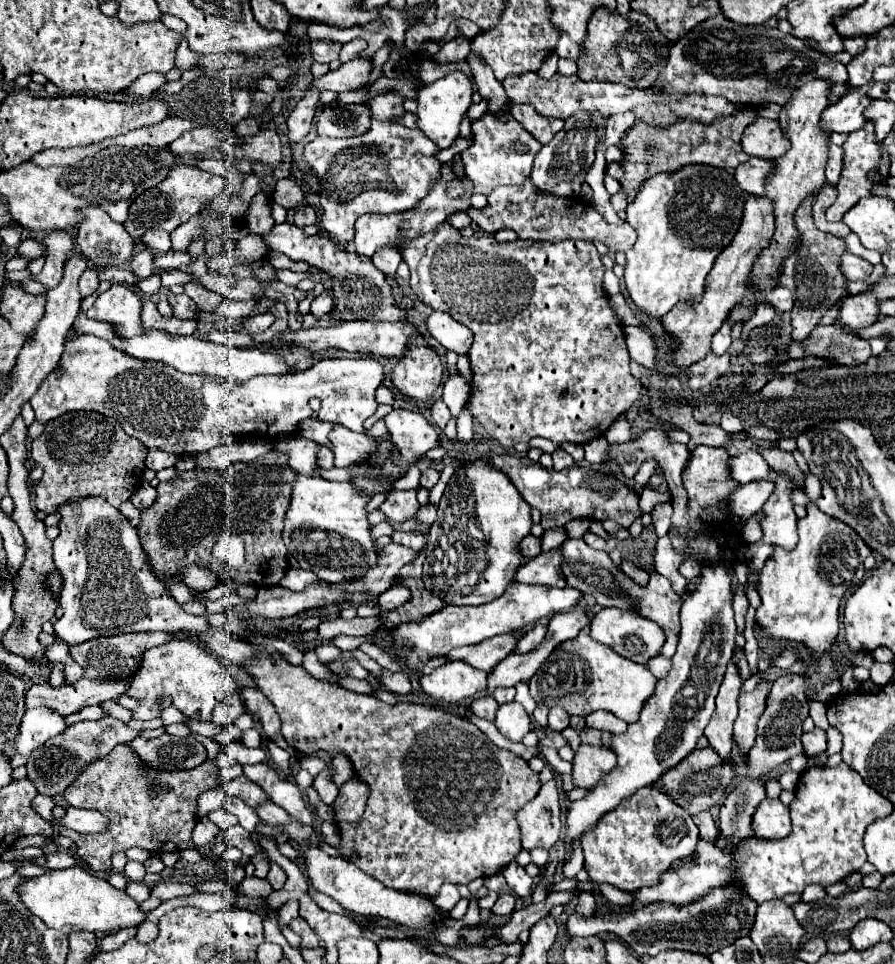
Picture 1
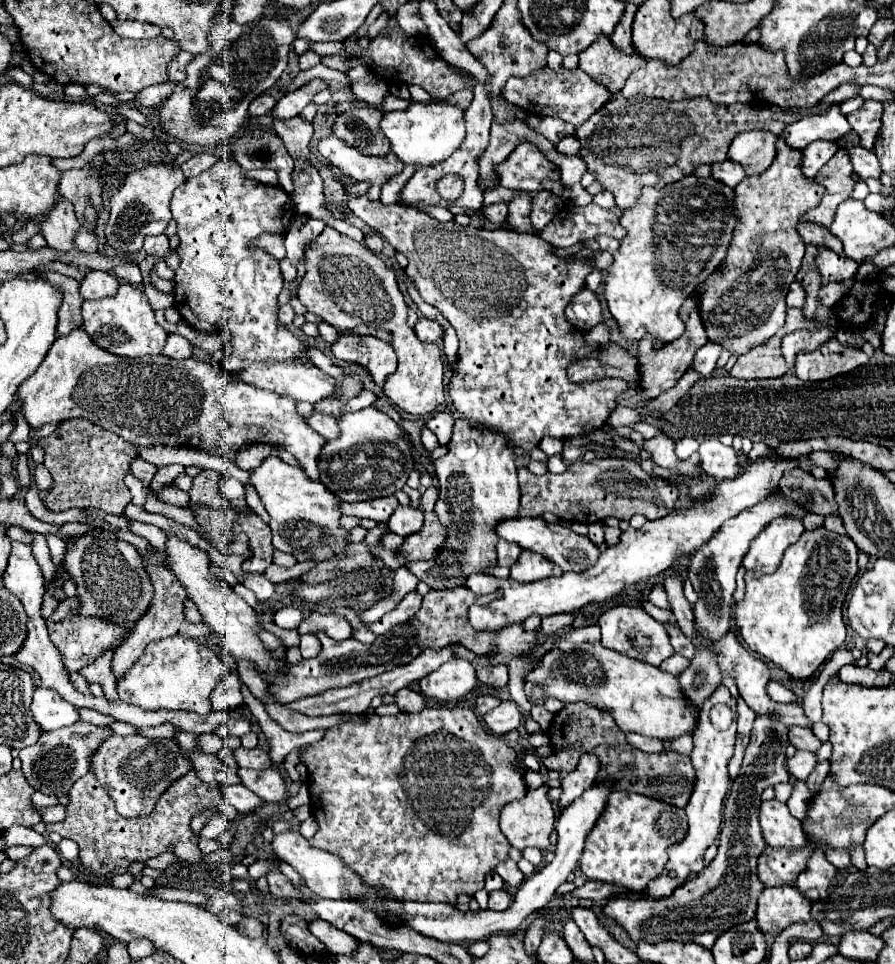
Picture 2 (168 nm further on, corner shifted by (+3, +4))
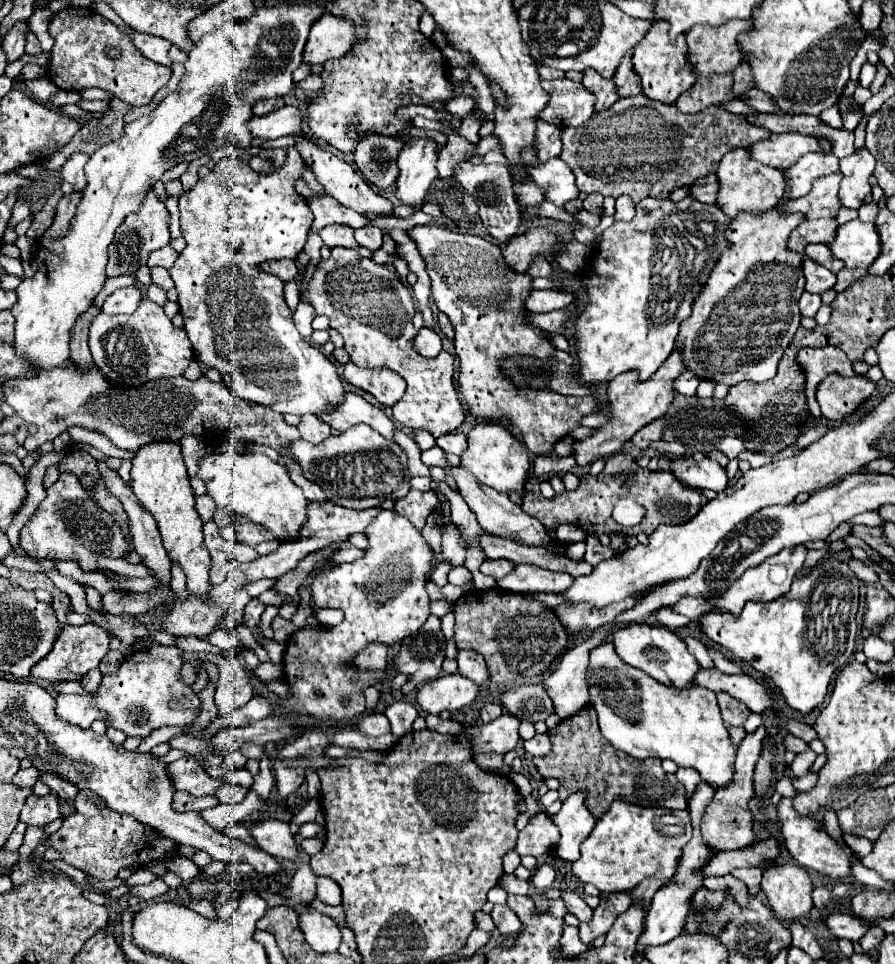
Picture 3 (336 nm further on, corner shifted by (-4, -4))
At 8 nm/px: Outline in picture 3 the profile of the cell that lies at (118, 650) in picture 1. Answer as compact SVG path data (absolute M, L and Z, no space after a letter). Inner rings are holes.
M67 625L61 629L55 647L51 649L49 655L45 655L33 669L31 675L37 679L45 679L49 683L57 683L57 681L79 681L83 675L87 675L87 671L95 669L99 665L99 661L105 657L109 649L109 635L103 627L99 625L81 625L81 627L73 627Z

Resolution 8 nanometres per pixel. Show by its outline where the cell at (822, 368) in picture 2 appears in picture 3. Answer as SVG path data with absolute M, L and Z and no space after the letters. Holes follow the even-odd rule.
M829 375L817 389L817 401L823 417L839 421L853 415L873 393L875 385L867 377L853 375L849 379L841 375Z

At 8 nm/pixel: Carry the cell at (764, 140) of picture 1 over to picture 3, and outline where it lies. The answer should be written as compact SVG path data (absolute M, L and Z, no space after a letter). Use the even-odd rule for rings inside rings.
M733 149L731 153L727 153L717 169L717 179L719 179L719 191L717 191L717 201L715 205L729 217L735 219L737 213L753 213L753 215L761 215L767 209L773 209L781 197L783 197L783 189L785 189L785 179L781 175L779 169L773 169L769 165L761 165L759 161L749 157L747 149Z

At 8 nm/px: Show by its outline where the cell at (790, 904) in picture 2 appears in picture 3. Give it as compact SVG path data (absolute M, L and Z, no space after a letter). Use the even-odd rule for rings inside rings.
M793 863L769 867L763 873L761 889L767 895L771 909L785 921L807 915L813 907L813 881L805 867Z

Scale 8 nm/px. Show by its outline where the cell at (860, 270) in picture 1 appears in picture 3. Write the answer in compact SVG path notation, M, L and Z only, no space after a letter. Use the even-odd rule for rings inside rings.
M805 257L805 261L801 261L801 267L803 267L803 275L805 275L805 291L809 291L809 293L821 295L823 291L831 289L837 281L837 277L829 269L817 265L809 257Z

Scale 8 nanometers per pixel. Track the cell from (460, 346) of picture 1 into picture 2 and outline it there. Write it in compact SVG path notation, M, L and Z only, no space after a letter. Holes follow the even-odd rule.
M420 317L416 327L414 327L416 335L422 341L438 341L444 339L444 327L436 321L436 319L428 319L428 317Z

